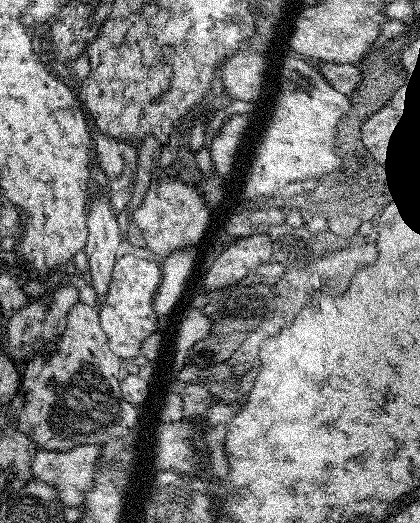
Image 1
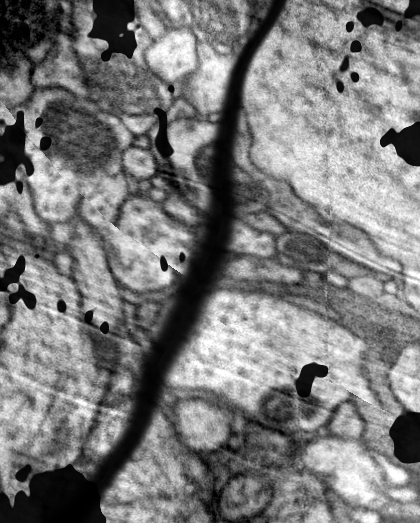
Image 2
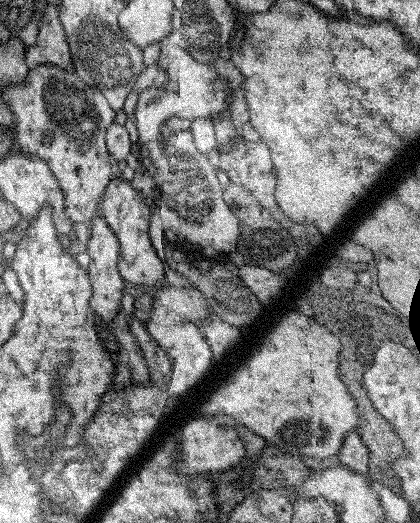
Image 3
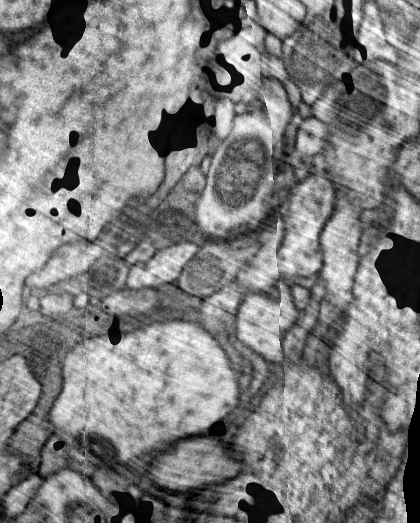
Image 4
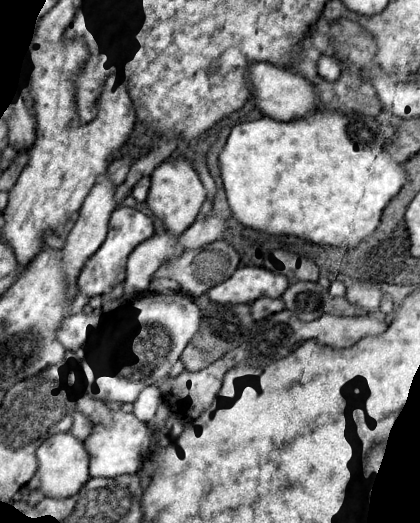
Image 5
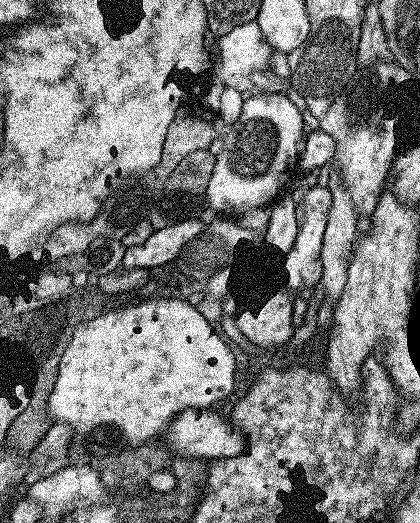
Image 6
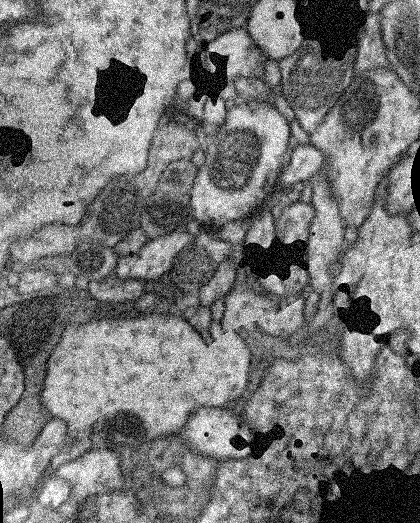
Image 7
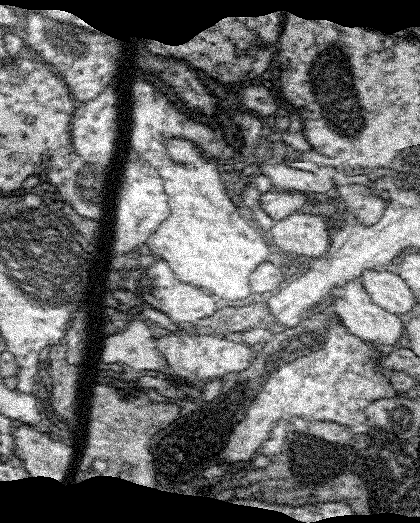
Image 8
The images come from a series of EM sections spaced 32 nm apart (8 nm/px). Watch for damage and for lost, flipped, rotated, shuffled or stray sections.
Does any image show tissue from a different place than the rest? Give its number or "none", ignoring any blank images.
8

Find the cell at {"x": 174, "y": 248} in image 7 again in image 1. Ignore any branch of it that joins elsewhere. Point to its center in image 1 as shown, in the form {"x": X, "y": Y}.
{"x": 232, "y": 263}

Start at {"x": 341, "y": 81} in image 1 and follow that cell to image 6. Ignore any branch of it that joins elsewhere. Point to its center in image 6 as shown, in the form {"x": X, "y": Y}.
{"x": 49, "y": 457}

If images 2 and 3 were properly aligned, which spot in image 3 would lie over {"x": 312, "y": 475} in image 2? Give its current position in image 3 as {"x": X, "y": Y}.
{"x": 326, "y": 502}

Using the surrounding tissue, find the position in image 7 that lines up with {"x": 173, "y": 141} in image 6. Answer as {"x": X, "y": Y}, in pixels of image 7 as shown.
{"x": 157, "y": 148}

